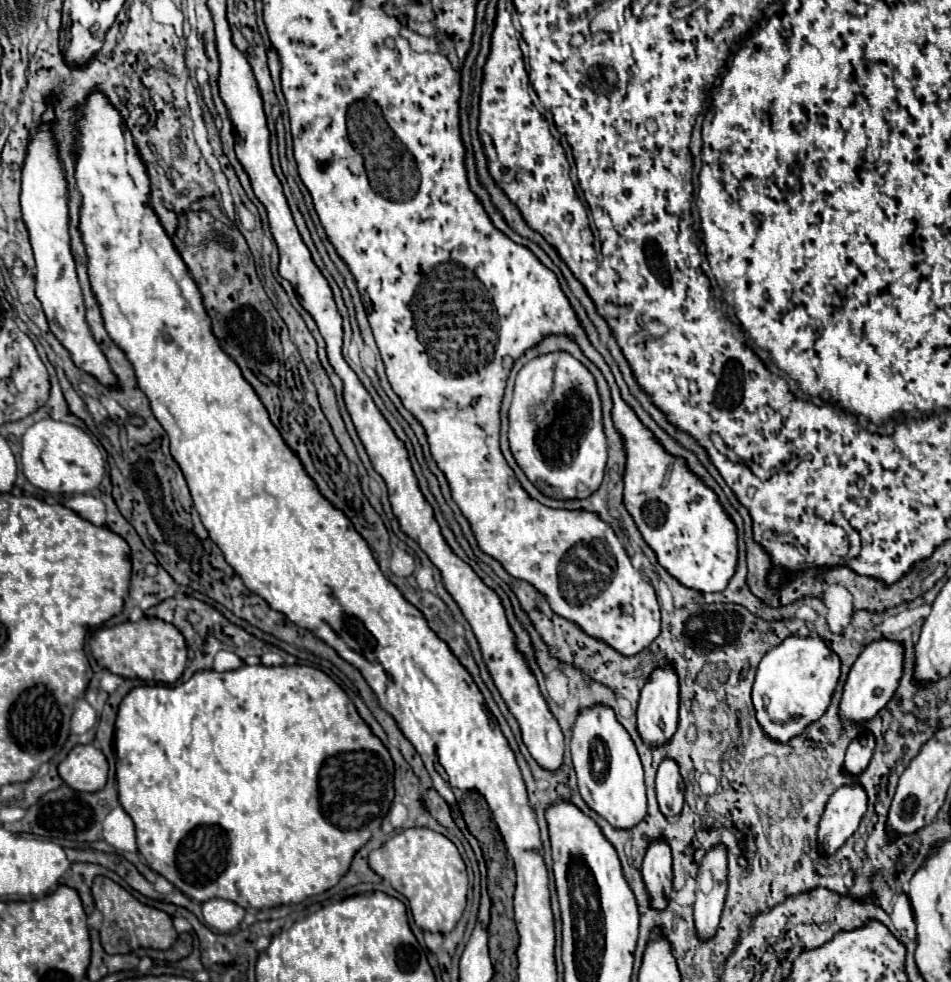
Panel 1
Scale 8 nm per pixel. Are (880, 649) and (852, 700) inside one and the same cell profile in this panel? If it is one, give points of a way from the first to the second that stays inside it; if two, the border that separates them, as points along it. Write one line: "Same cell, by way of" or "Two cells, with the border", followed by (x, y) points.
Same cell, by way of (869, 674)

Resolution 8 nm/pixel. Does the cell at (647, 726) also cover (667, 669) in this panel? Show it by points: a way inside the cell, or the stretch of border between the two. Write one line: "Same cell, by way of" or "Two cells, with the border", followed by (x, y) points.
Same cell, by way of (657, 698)

